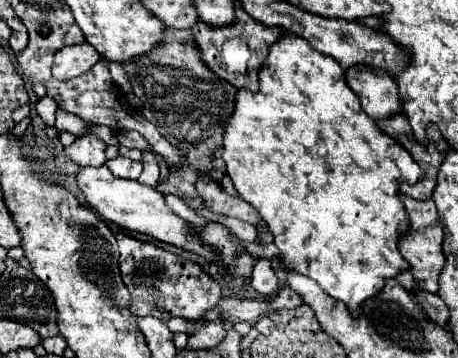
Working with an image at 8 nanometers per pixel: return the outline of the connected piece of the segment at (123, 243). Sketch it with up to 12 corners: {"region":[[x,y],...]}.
{"region":[[122,232],[134,316],[204,320],[222,290],[198,264]]}

